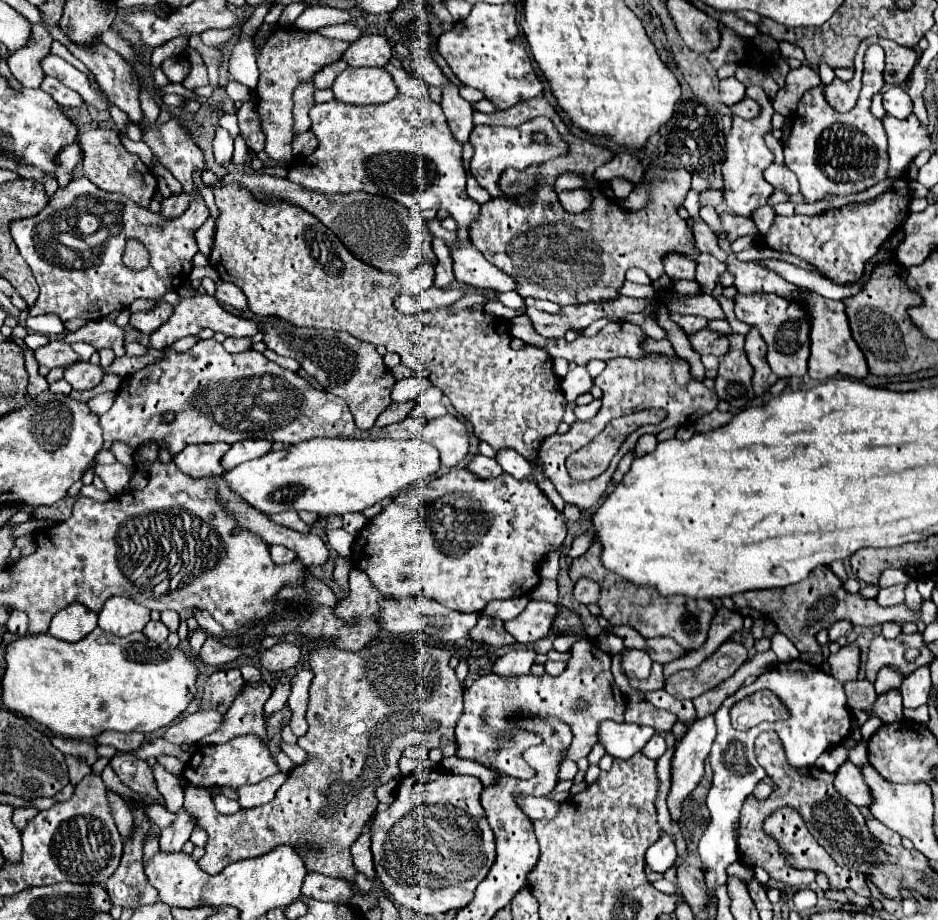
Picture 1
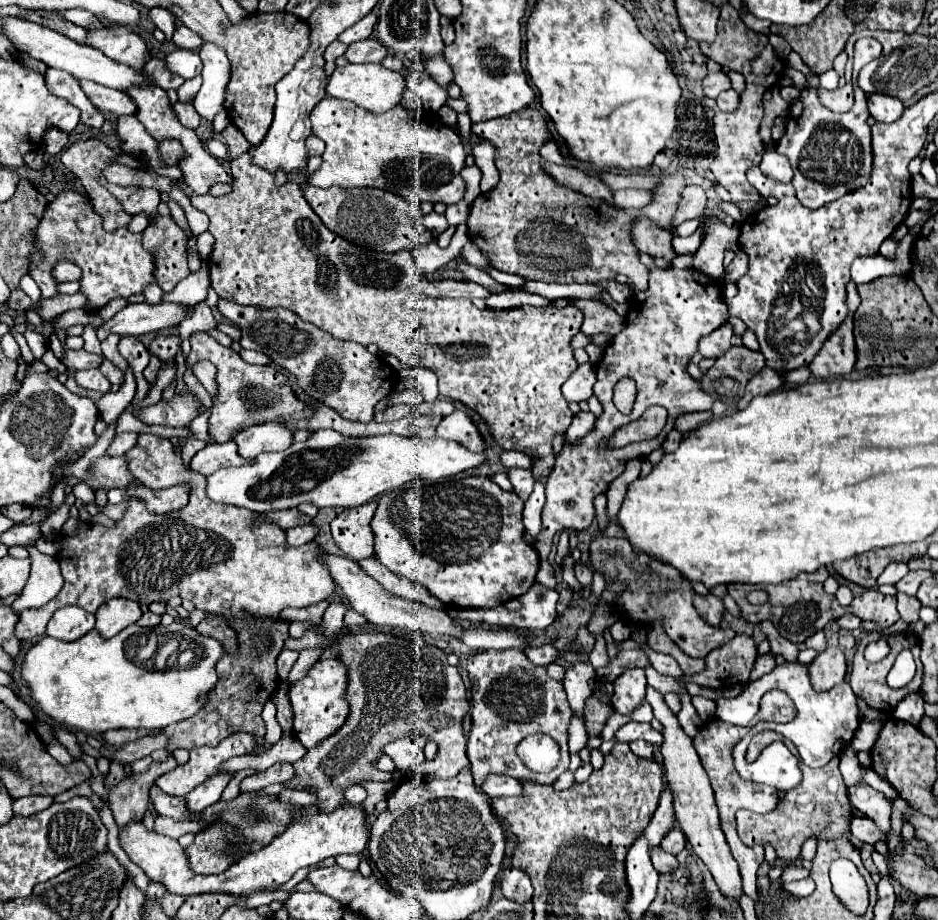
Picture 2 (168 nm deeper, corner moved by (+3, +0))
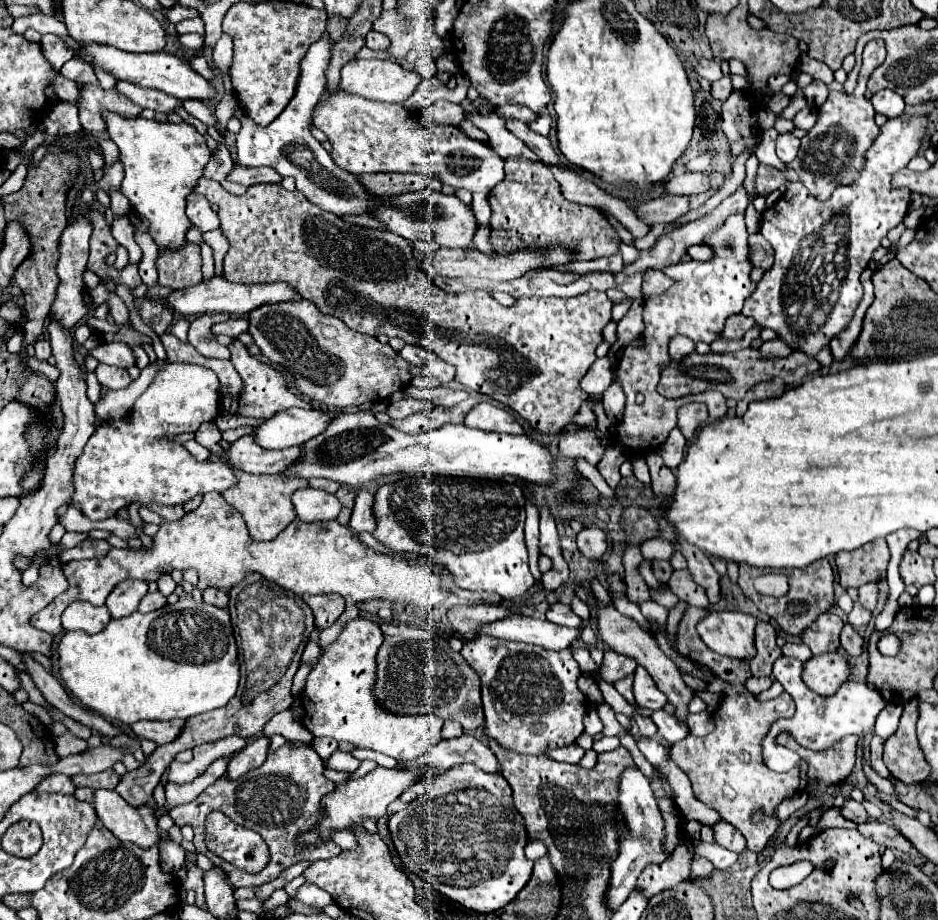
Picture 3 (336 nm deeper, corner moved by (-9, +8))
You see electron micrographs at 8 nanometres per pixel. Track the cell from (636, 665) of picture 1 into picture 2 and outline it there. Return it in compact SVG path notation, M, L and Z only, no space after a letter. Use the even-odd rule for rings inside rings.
M644 669L624 671L614 681L614 695L612 695L614 711L620 715L630 715L644 703L644 691L646 691Z

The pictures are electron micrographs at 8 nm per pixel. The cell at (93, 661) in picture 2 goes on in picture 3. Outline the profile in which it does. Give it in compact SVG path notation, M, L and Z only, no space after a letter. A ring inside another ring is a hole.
M190 595L180 597L176 605L166 605L146 615L136 611L134 615L112 619L106 629L96 635L66 631L58 645L58 665L62 683L72 697L76 697L86 709L126 725L142 719L188 719L226 707L236 695L240 679L236 641L228 611L208 603L196 603Z

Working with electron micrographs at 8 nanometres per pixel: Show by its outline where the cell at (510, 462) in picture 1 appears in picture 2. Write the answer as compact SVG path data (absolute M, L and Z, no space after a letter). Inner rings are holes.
M512 467L508 471L508 477L516 489L516 495L522 499L522 501L528 501L530 493L532 493L532 473L526 471L526 469L518 469L518 467Z

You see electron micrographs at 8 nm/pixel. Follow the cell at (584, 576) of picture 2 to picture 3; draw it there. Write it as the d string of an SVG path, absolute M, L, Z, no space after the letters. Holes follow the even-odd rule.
M594 523L584 525L584 531L578 533L576 543L578 543L578 551L592 561L598 561L606 553L606 533Z

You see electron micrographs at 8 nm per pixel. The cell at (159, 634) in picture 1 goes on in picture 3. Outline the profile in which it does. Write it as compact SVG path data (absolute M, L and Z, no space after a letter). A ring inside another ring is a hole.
M156 591L156 593L148 593L148 595L142 599L138 611L142 611L142 613L150 613L150 611L160 609L160 607L164 607L164 605L166 605L166 597L160 595L160 593Z

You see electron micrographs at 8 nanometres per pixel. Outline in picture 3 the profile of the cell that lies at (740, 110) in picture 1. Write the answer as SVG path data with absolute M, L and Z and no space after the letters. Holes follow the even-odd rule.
M722 77L712 83L712 97L718 101L726 101L732 91L734 91L734 87L730 83L730 77Z

